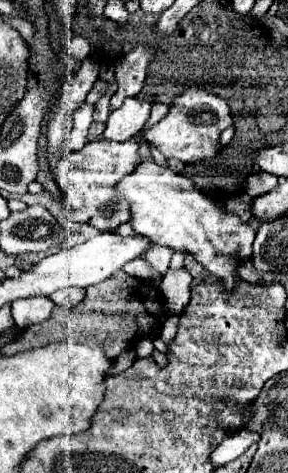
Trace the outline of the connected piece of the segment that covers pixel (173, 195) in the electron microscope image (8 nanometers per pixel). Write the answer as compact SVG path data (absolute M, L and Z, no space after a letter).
M161 102L153 103L150 118L141 133L135 135L141 139L141 151L145 151L145 163L127 175L117 185L117 195L125 197L131 205L131 225L137 235L151 239L151 243L165 245L173 251L191 253L209 275L221 281L225 291L235 289L235 271L237 263L251 257L251 245L255 239L255 229L249 223L243 223L235 213L219 209L201 189L193 185L193 181L185 175L171 171L169 167L159 167L151 153L149 145L143 139L145 129L159 122L169 111L169 105Z

